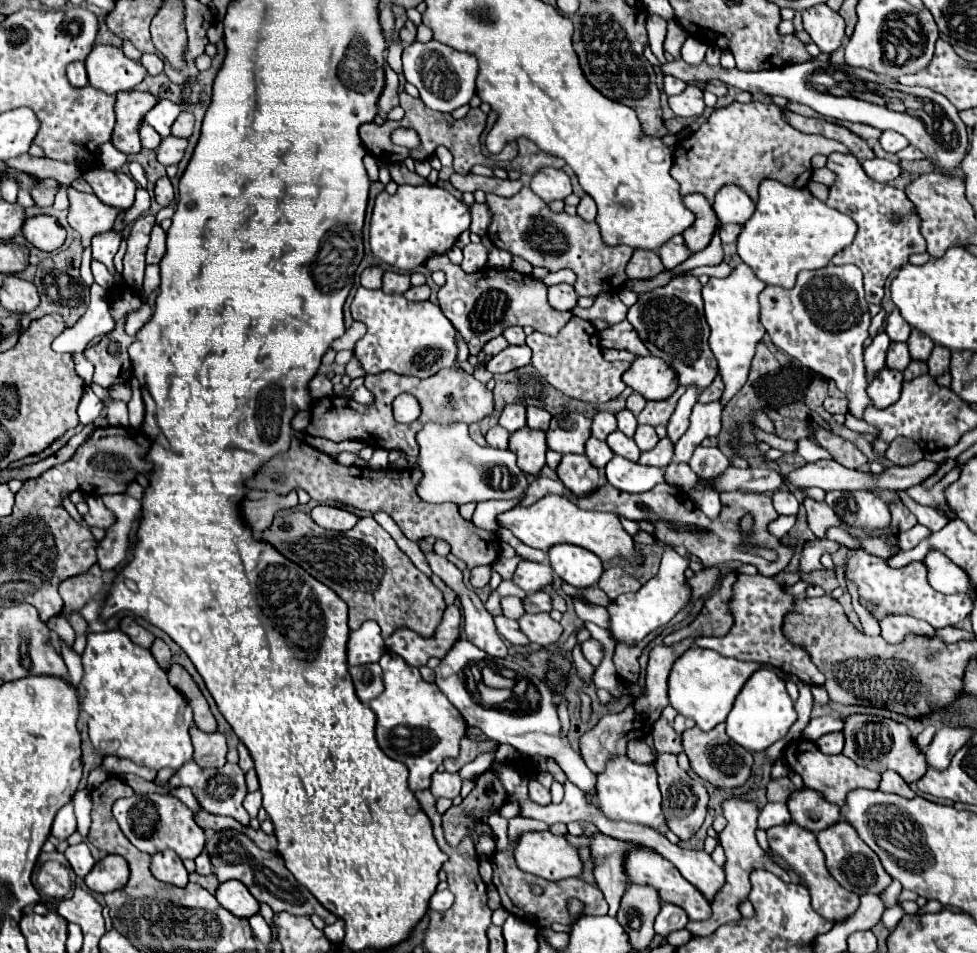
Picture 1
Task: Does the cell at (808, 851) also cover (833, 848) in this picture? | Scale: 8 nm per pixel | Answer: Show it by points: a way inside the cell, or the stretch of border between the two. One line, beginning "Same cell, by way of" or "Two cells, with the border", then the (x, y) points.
Two cells, with the border (817, 834), (817, 842), (820, 849), (824, 852), (825, 864), (830, 875), (844, 889), (857, 893), (860, 896)

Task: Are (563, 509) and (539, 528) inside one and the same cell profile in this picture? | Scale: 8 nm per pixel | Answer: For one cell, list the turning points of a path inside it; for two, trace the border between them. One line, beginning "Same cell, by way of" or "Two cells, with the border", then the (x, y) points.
Same cell, by way of (555, 528)

